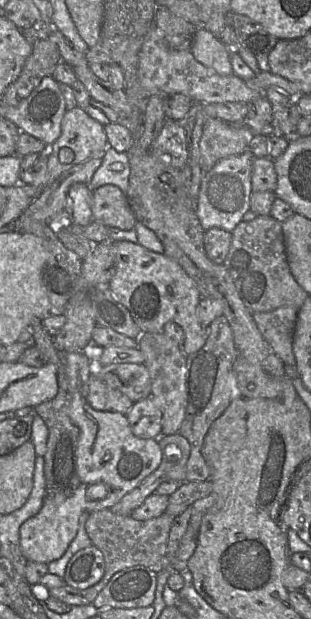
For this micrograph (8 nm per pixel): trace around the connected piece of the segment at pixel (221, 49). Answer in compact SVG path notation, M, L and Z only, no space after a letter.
M198 26L194 32L190 51L199 63L218 74L233 74L230 49L204 27Z

